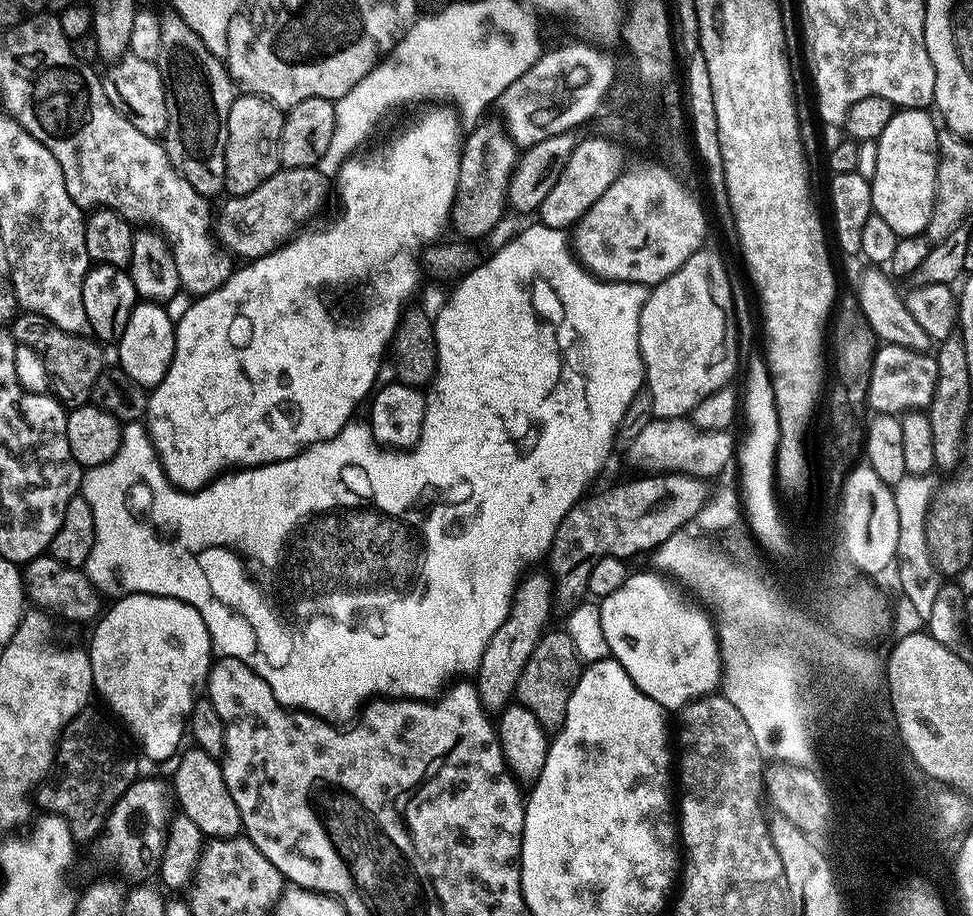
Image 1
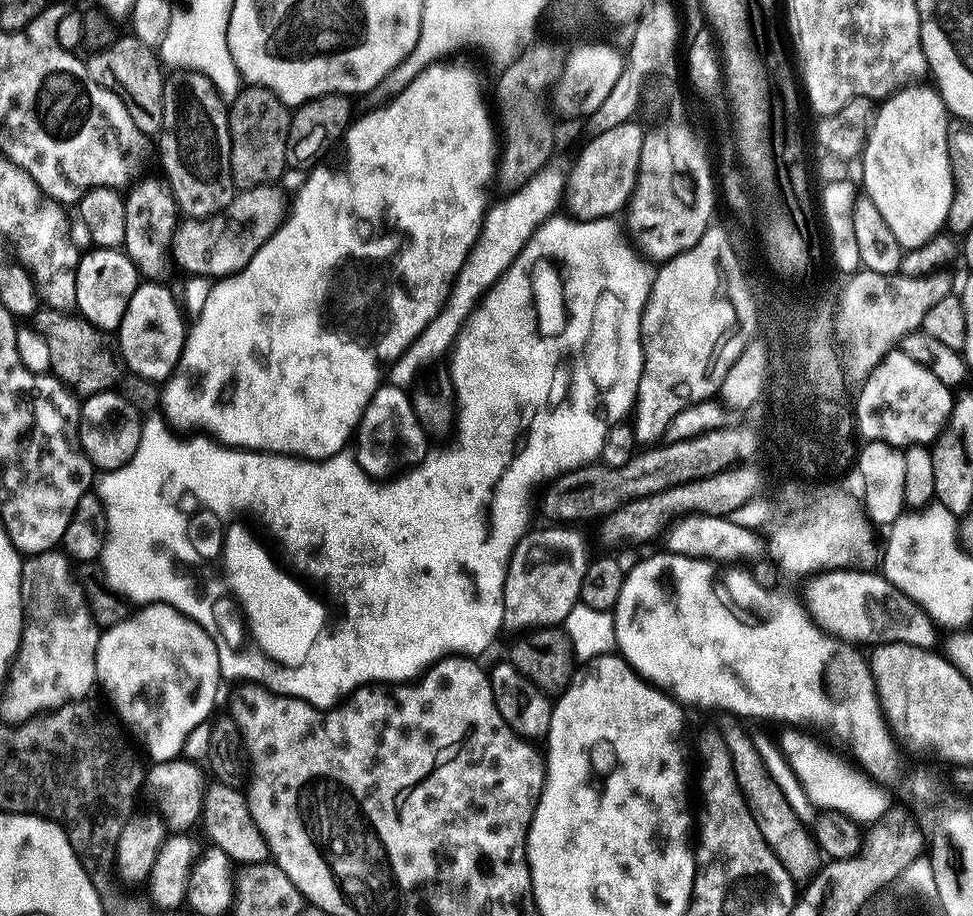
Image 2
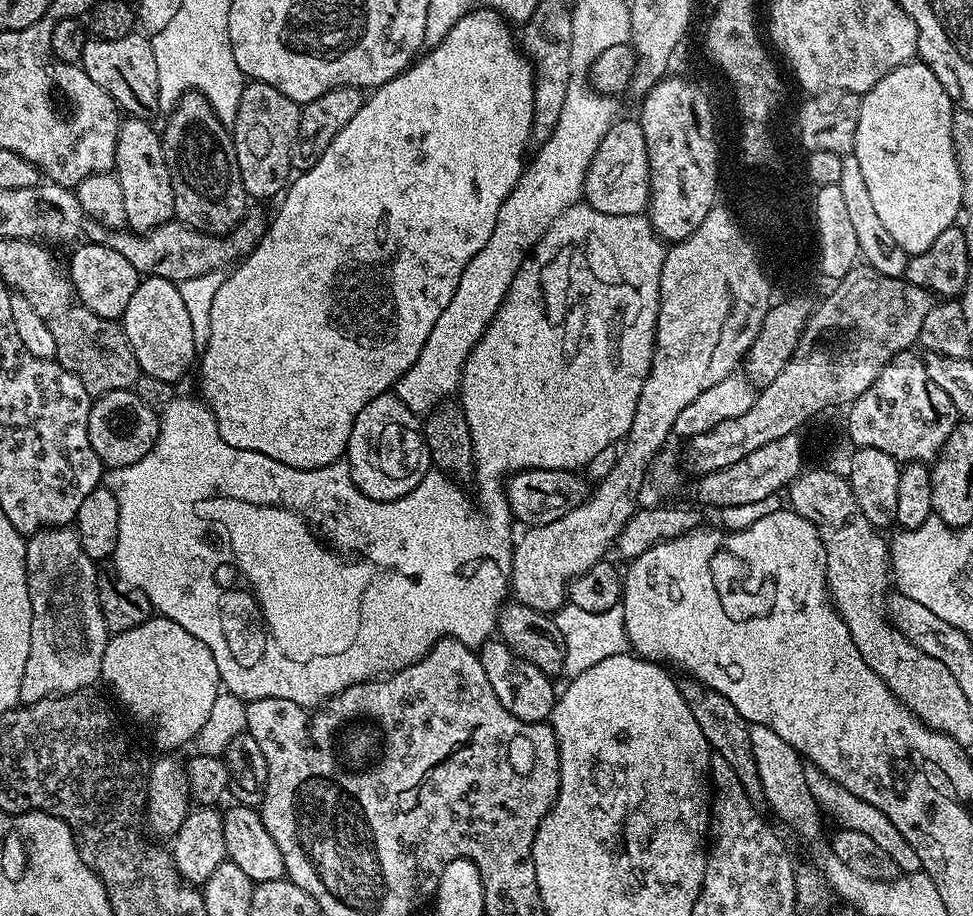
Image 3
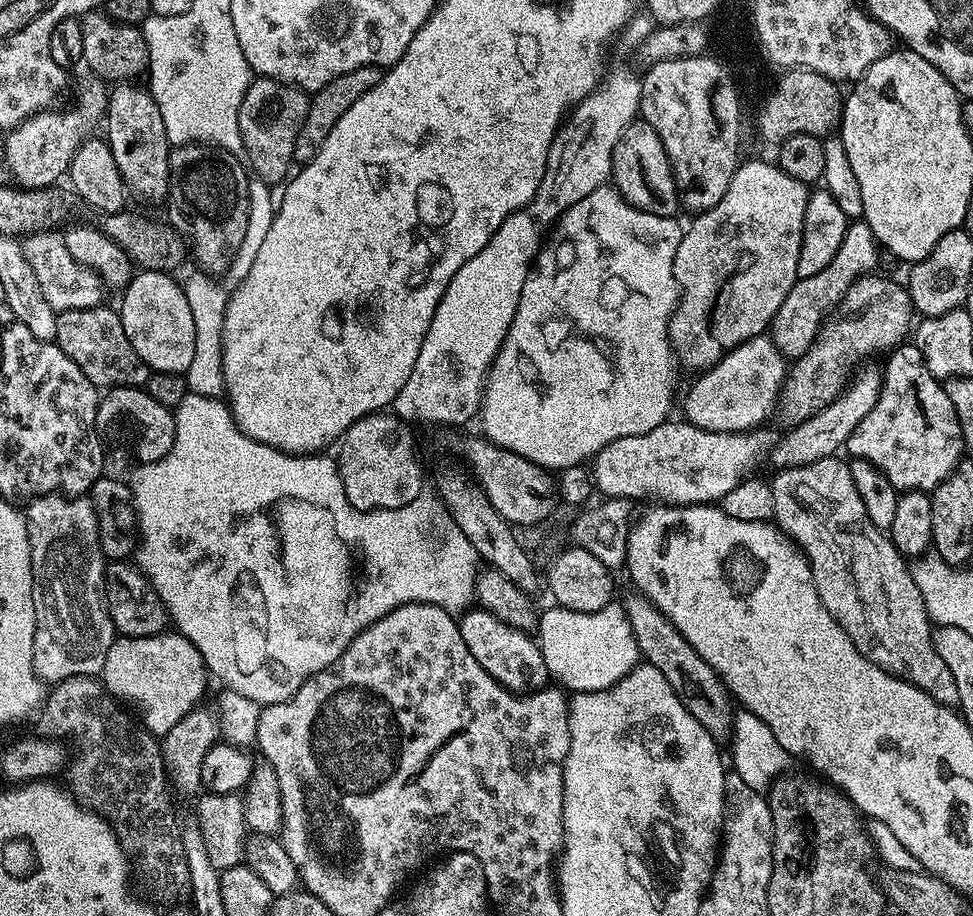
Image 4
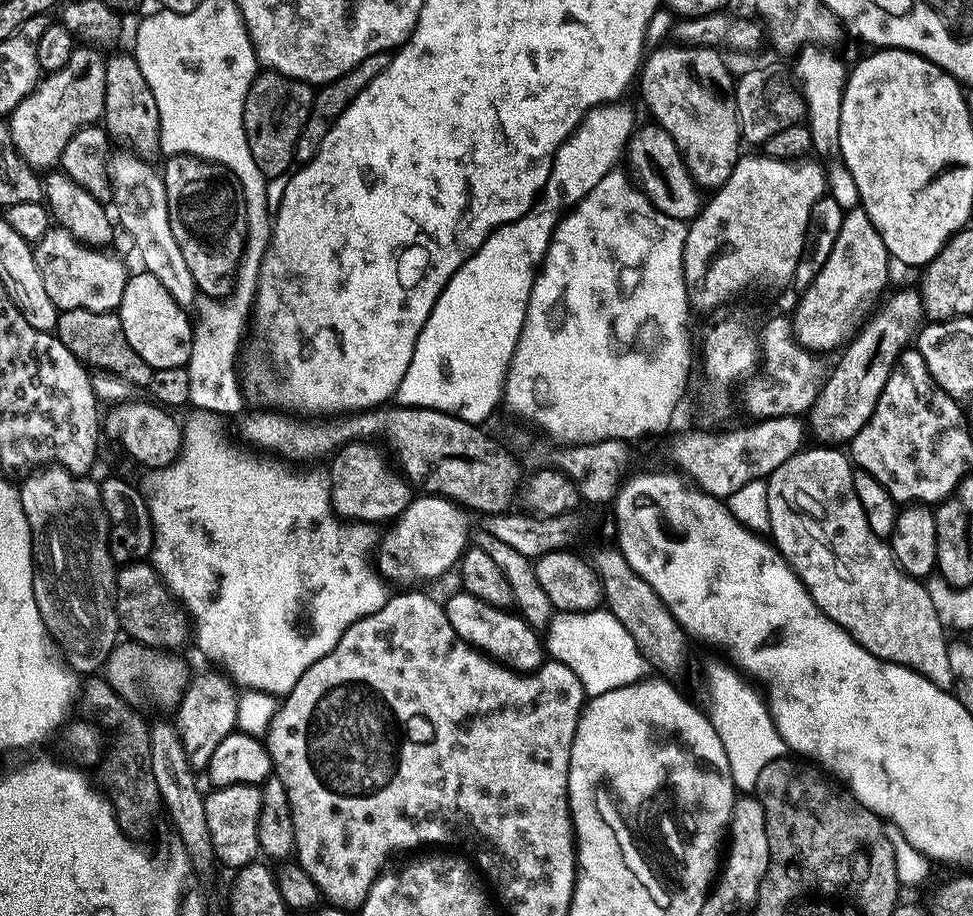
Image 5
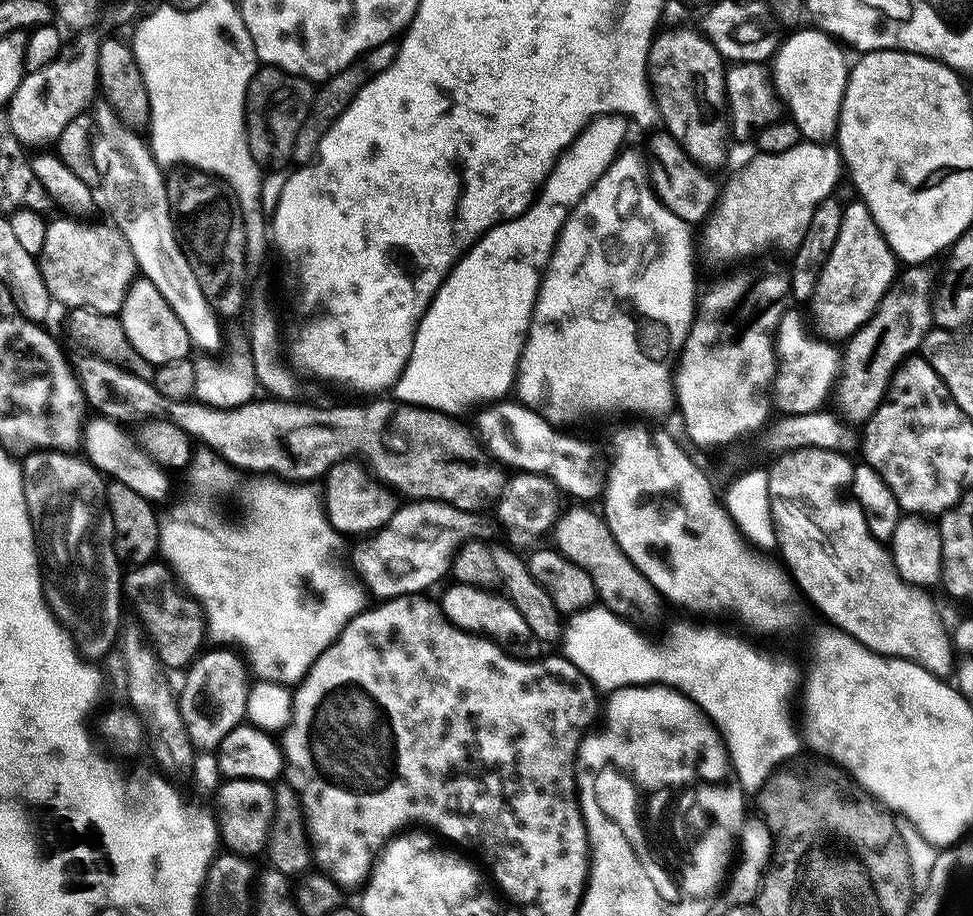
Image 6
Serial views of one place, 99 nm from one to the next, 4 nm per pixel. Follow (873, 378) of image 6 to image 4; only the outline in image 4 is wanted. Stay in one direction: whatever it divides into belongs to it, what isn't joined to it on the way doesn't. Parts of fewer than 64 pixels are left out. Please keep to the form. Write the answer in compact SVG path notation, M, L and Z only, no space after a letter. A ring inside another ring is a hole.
M879 367L868 368L864 373L857 375L849 383L844 392L830 406L818 410L806 422L791 425L788 432L780 441L773 443L770 448L773 469L797 468L810 466L810 462L818 462L827 456L837 455L847 445L850 434L854 434L854 426L874 410L874 402L878 402L882 372Z

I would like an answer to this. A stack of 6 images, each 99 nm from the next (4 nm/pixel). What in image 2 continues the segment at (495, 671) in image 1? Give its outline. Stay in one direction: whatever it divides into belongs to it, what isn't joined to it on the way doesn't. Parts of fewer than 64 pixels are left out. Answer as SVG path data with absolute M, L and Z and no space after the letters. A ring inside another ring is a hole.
M548 526L525 532L514 546L504 583L504 628L523 633L525 630L563 625L564 619L580 603L582 578L590 563L588 544L572 526Z

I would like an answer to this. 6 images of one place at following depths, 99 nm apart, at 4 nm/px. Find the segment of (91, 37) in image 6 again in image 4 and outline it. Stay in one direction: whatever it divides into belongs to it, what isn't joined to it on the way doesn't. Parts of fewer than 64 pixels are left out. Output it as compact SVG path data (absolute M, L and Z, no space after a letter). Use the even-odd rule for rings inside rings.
M90 90L82 95L74 110L62 113L57 110L45 110L28 117L5 136L2 158L7 170L17 187L26 189L44 189L53 187L66 175L72 164L73 156L83 144L87 134L103 119L107 111L107 95L96 90ZM88 132L88 133L86 133ZM61 178L61 180L59 180Z

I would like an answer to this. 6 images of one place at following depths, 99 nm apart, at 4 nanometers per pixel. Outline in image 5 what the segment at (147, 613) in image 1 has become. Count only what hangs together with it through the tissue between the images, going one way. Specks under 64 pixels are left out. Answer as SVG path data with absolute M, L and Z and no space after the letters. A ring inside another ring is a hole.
M135 642L117 643L108 656L107 682L130 705L135 705L136 700L145 700L156 708L175 709L190 683L190 671L176 656L179 655L168 650L145 648L143 644Z

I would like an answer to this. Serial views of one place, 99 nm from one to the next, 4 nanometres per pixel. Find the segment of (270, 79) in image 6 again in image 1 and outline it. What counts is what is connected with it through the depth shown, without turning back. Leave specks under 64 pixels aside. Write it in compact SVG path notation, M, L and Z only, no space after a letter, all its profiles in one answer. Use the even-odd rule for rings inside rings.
M251 94L237 95L230 106L230 118L226 122L226 192L229 197L245 196L250 190L258 190L266 178L280 171L280 143L282 142L282 126L285 113L274 102L265 96Z

